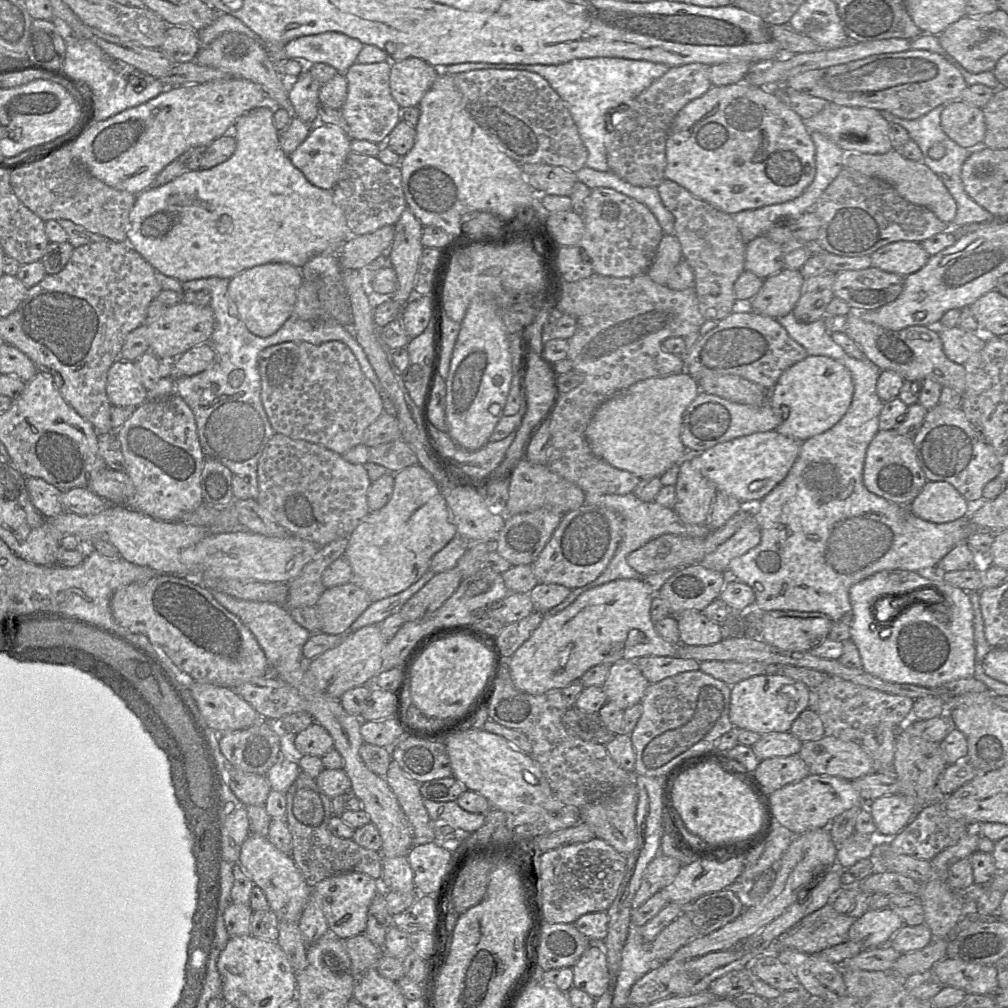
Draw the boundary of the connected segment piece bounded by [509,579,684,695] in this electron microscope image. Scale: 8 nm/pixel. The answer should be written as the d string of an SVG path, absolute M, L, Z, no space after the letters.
M618 579L586 590L554 615L543 615L540 625L510 657L514 686L527 694L540 695L579 681L590 668L642 657L675 656L681 643L671 644L655 629L650 609L655 593L650 584Z

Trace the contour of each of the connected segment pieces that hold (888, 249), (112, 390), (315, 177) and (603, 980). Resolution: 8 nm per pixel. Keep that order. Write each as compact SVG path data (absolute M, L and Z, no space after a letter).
M897 241L879 248L870 257L871 267L907 276L921 269L931 256L919 242Z
M117 359L109 368L106 393L112 406L138 407L147 400L148 390L143 386L134 361Z
M317 123L312 126L307 138L289 155L289 158L312 185L325 190L333 190L345 161L352 152L351 140L339 127Z
M590 943L573 968L573 987L593 998L601 996L611 985L605 952L600 943Z

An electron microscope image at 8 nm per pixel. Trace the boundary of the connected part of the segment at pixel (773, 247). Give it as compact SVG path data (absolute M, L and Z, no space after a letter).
M761 235L747 243L745 250L745 271L761 279L779 273L783 266L783 246Z

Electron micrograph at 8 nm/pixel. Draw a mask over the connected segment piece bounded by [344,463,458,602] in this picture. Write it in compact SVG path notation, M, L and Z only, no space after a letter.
M418 463L394 473L394 489L389 502L380 510L369 512L359 522L349 536L344 556L353 570L352 581L376 602L402 592L418 581L429 570L433 556L456 536L456 526L438 484Z

